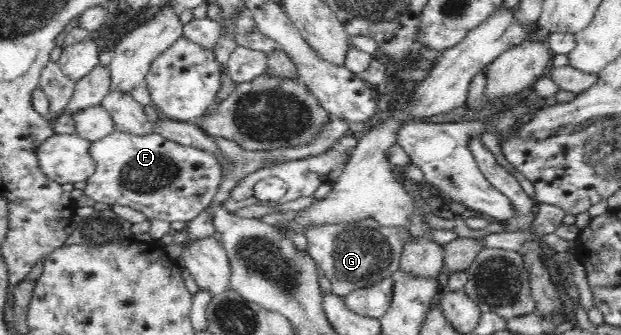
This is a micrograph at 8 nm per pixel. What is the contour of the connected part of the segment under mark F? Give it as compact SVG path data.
M115 130L103 140L92 143L90 154L95 161L95 172L86 180L85 196L89 196L95 203L131 207L143 213L148 221L181 221L188 224L210 207L222 182L221 165L211 153L181 146L158 133L137 136Z

